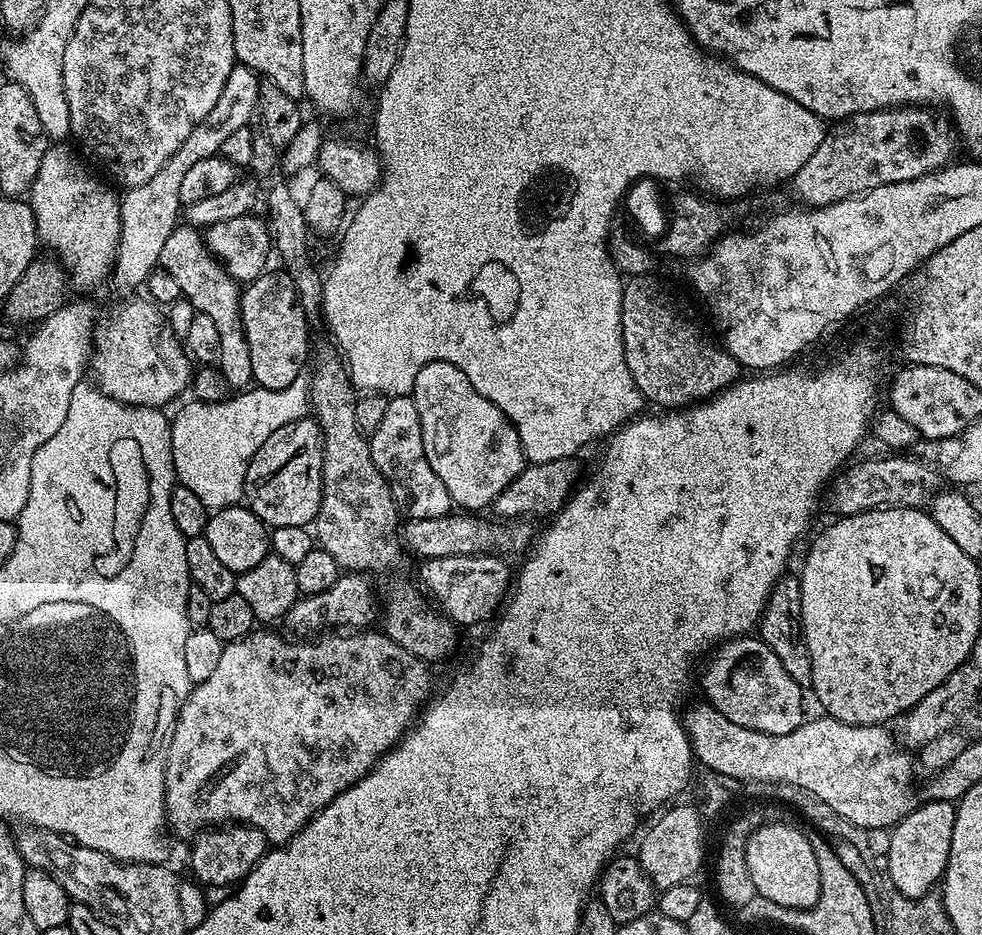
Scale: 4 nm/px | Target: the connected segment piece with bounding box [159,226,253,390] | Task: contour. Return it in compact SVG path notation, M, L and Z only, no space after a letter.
M177 226L170 238L166 238L166 246L162 246L159 267L177 280L181 297L190 301L197 312L207 314L218 326L218 338L222 341L222 347L218 350L218 367L226 378L229 389L247 389L253 383L253 378L250 370L250 346L244 337L240 317L242 288L208 249L201 229Z

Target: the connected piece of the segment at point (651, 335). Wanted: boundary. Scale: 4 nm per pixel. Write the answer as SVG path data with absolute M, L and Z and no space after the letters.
M633 276L624 280L622 294L622 346L626 366L638 386L641 397L660 410L687 408L699 401L717 396L723 388L729 388L741 379L742 369L736 359L715 339L711 340L690 317L684 316L680 300L656 277Z

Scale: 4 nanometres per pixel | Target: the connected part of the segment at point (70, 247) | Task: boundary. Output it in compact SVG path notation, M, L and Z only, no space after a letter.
M56 142L46 150L30 189L30 203L36 216L39 243L56 251L55 259L64 265L65 273L73 281L92 284L103 276L105 279L116 262L121 197L115 196L68 146Z

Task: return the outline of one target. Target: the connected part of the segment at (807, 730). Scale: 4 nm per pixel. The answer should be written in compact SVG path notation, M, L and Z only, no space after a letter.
M707 702L692 704L683 709L682 719L688 741L692 744L692 754L697 761L705 764L709 772L730 775L743 782L757 780L757 785L770 783L794 783L818 794L818 797L836 810L843 818L849 819L856 827L865 830L871 828L891 829L902 818L906 818L916 809L918 797L912 785L914 777L914 760L898 743L897 737L887 731L882 724L847 724L836 720L833 716L820 714L817 720L805 719L790 734L766 734L758 730L746 730L746 726L738 726L738 722L730 722L726 714L718 711Z

